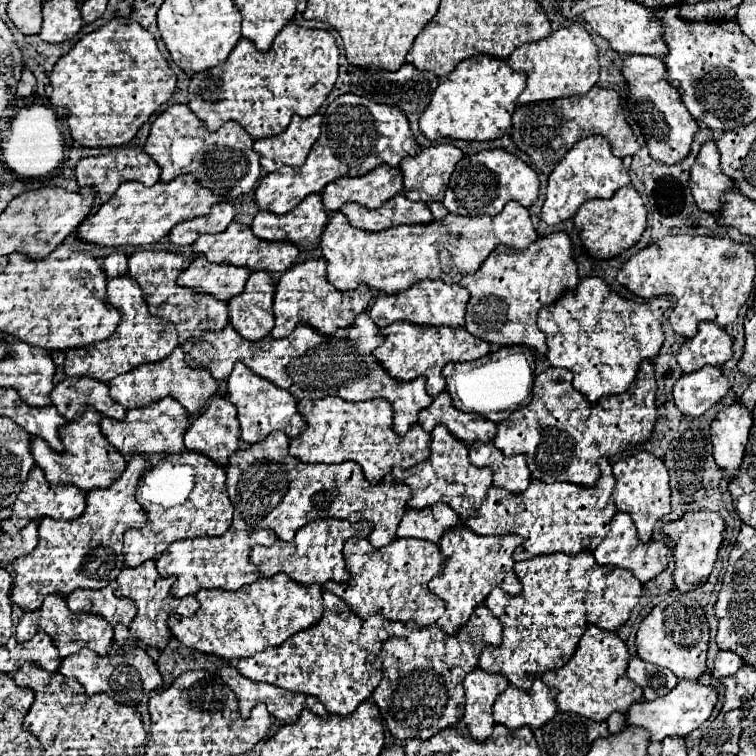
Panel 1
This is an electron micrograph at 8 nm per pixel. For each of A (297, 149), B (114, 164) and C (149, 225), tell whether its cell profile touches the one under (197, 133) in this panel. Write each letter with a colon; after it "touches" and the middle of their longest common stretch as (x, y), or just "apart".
A: touches (257, 153)
B: touches (153, 161)
C: touches (195, 181)

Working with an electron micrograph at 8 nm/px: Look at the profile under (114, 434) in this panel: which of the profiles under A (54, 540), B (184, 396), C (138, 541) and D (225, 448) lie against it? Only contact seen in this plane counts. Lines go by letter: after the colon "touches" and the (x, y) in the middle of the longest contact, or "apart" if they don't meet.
A: touches (136, 453)
B: touches (161, 400)
C: touches (175, 453)
D: touches (184, 435)

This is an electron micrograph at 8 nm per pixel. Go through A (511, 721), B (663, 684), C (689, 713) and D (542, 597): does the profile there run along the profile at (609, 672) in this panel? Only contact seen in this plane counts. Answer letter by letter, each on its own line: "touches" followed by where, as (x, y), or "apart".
A: touches (552, 688)
B: touches (633, 680)
C: touches (633, 704)
D: touches (577, 646)

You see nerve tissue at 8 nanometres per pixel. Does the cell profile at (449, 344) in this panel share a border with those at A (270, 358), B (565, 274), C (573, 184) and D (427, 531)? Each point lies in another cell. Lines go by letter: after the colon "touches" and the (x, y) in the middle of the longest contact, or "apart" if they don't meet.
A: touches (394, 377)
B: touches (475, 336)
C: apart
D: apart

